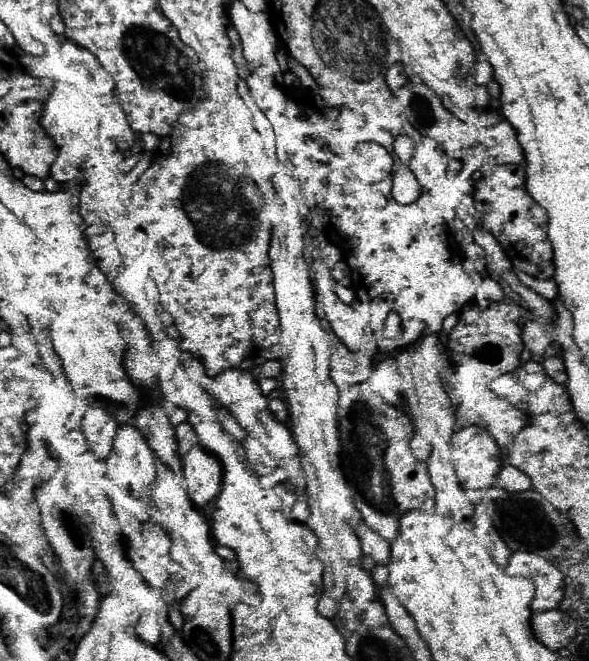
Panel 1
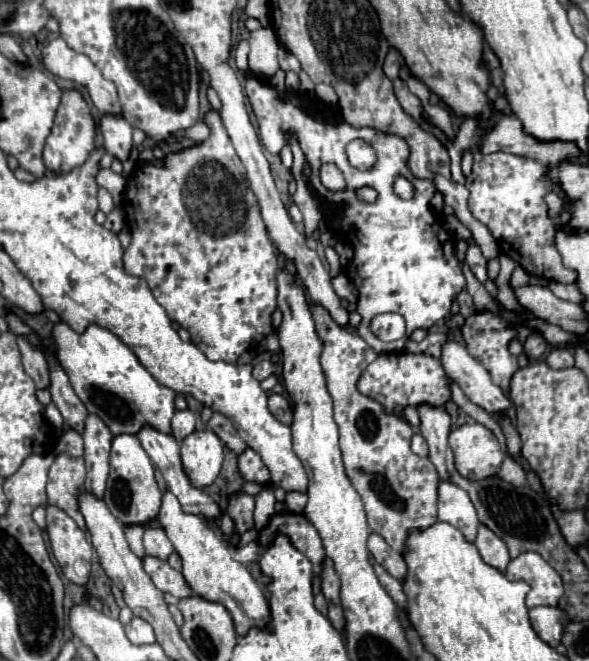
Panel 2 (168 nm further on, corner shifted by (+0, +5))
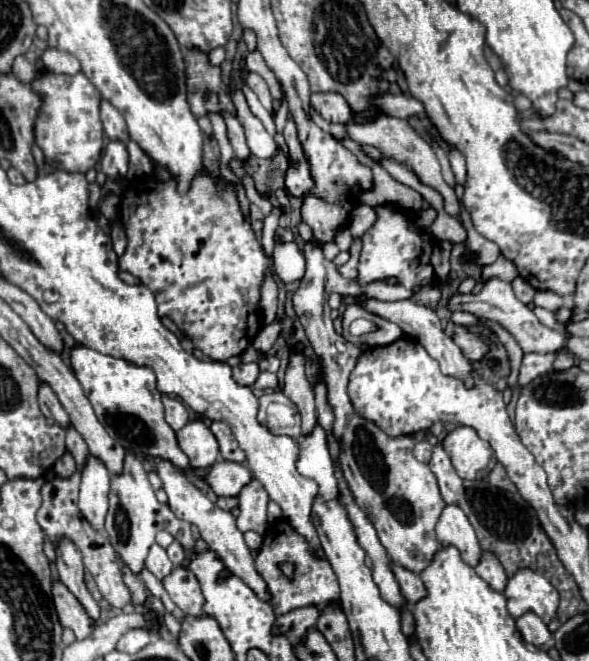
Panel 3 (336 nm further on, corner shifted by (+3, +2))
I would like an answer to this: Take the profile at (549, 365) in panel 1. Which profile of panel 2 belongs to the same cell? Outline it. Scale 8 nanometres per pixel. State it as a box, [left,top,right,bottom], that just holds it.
[545,347,573,369]

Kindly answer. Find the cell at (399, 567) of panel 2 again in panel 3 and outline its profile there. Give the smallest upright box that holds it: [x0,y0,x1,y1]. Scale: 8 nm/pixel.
[392,566,426,608]

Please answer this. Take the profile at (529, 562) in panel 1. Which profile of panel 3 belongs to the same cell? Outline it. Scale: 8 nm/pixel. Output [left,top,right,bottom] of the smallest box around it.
[504,568,558,624]

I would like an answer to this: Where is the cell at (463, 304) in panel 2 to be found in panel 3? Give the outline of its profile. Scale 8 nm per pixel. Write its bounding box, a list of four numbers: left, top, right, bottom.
[450,312,478,328]

